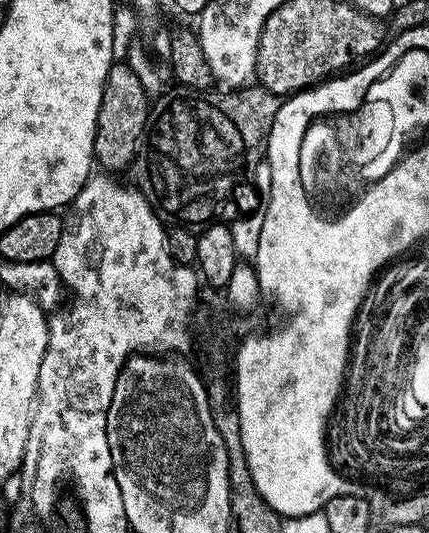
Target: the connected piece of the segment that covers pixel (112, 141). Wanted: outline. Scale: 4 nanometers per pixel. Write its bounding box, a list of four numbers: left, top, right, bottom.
[94,63,150,170]

